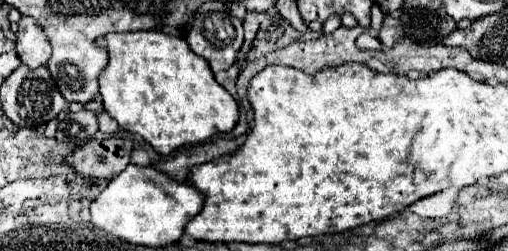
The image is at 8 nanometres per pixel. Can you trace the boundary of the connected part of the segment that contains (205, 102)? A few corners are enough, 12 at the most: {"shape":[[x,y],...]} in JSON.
{"shape":[[108,33],[104,109],[160,155],[234,129],[186,39]]}

